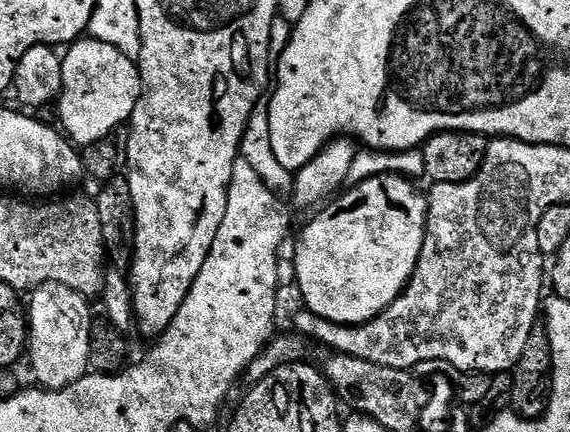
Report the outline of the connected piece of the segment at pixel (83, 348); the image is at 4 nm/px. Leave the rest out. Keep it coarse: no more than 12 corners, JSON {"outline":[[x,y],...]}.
{"outline":[[29,294],[28,361],[46,391],[90,369],[91,302]]}

